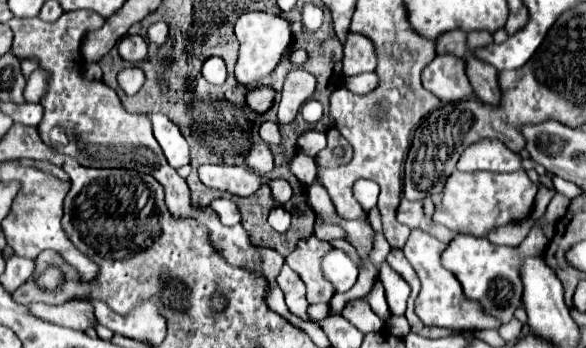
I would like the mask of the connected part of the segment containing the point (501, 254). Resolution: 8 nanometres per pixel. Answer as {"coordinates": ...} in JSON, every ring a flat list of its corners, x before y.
{"coordinates":[[556,193,546,209,546,215,534,223,530,235,524,239,520,247,500,247,500,245,490,243,488,237,456,235,448,243,446,251,442,253,442,265,456,275,468,299,480,301,486,313,498,317,502,323,508,323,514,317,514,311,520,305,520,297,522,297,520,267,522,267,523,259,541,255,546,251,549,240,544,235,541,226,546,223,556,223,558,219,562,219,568,205,570,205,570,199,562,193]]}

